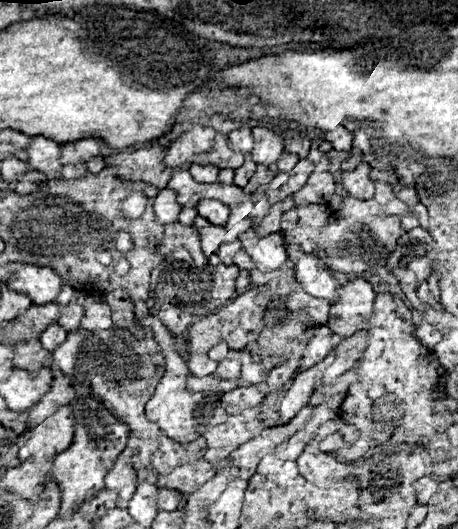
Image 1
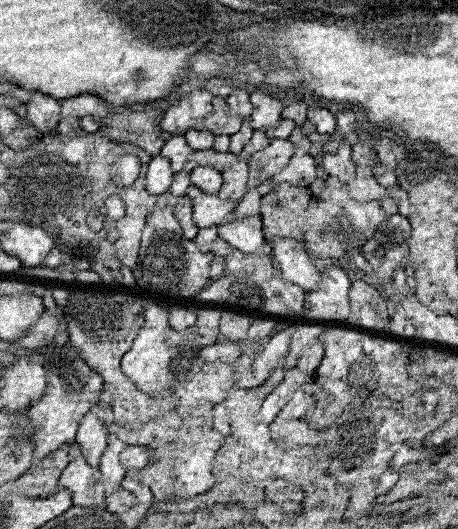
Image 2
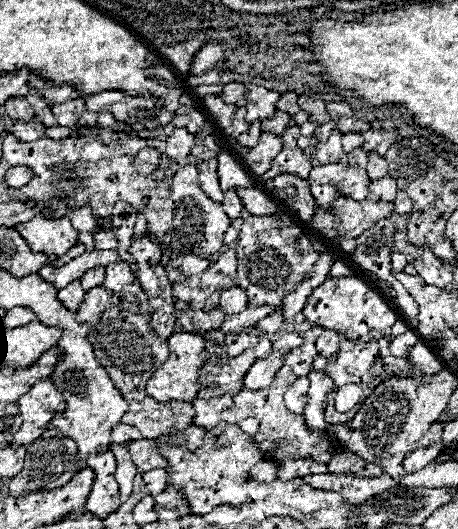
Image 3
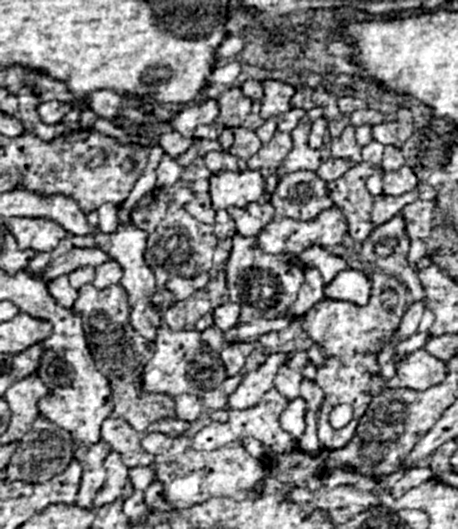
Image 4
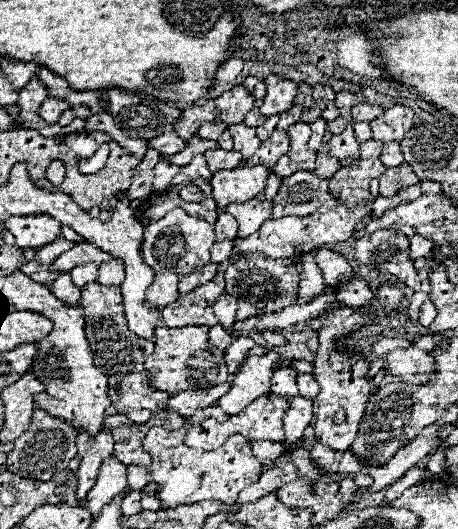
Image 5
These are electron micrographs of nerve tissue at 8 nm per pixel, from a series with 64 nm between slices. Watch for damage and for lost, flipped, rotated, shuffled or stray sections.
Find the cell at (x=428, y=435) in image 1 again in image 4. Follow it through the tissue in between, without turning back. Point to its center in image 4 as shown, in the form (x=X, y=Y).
(x=352, y=335)

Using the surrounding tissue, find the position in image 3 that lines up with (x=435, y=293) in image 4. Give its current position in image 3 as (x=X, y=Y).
(x=421, y=295)

